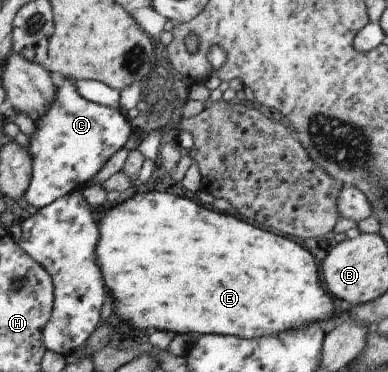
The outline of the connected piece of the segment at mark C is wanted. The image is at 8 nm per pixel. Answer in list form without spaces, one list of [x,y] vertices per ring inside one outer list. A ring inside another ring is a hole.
[[[63,76],[55,78],[55,83],[56,98],[40,118],[33,120],[35,129],[28,143],[33,173],[24,197],[39,208],[89,183],[105,163],[125,147],[131,134],[136,134],[123,110],[85,99],[76,83]]]

